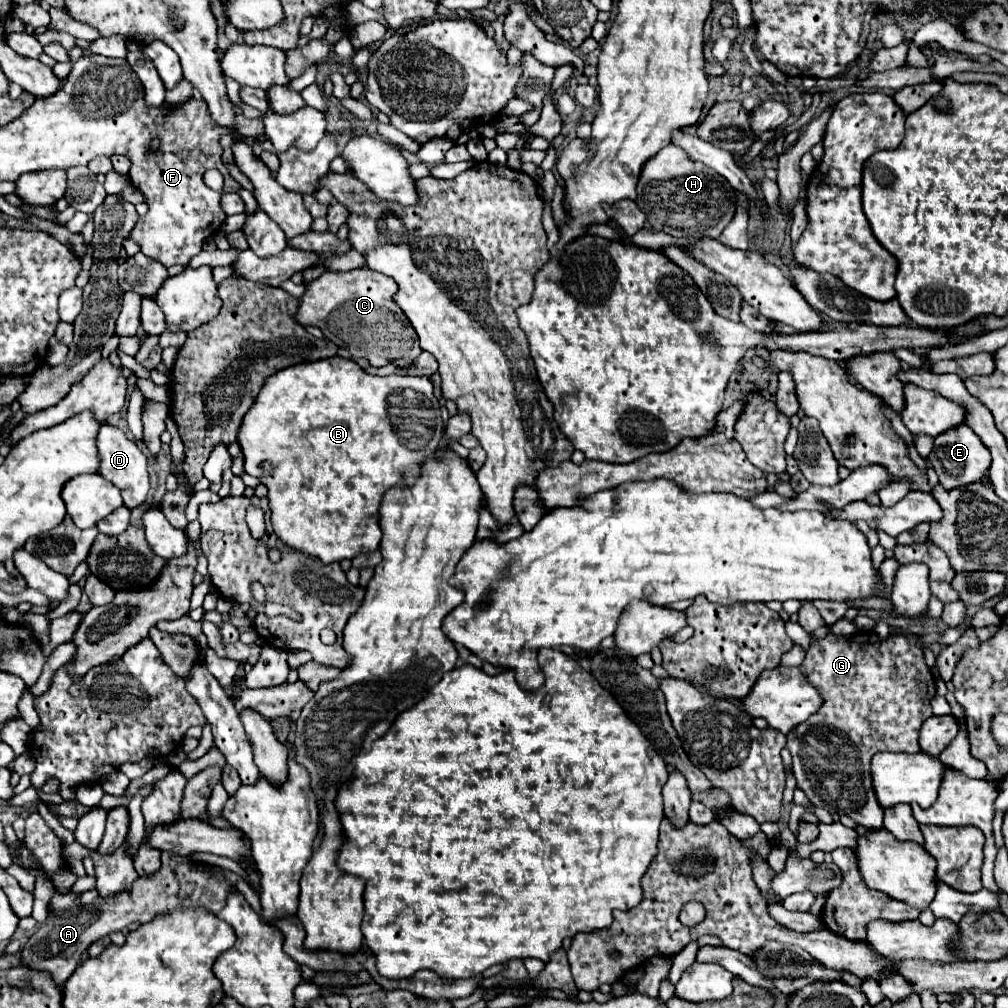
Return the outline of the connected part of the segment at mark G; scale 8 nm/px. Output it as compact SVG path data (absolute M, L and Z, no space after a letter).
M859 632L855 636L829 634L823 640L811 640L811 648L799 670L809 684L815 684L823 696L823 706L787 734L797 786L807 794L811 804L823 806L831 814L847 816L863 828L883 828L883 808L875 800L869 762L877 752L919 752L917 736L921 724L933 714L931 698L935 688L935 678L925 664L923 650L911 646L903 634L893 634L885 640L875 632Z

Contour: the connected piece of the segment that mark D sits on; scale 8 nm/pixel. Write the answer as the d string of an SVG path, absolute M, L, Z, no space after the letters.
M103 424L97 434L97 450L99 450L99 474L121 490L125 506L135 508L143 504L149 492L149 478L147 478L147 458L137 448L137 444L129 440L119 426Z

